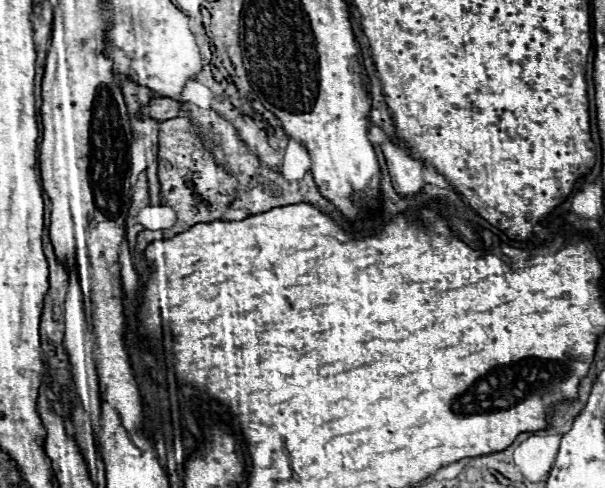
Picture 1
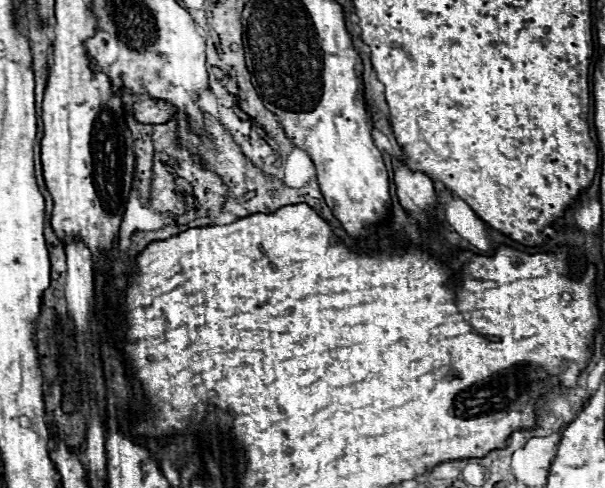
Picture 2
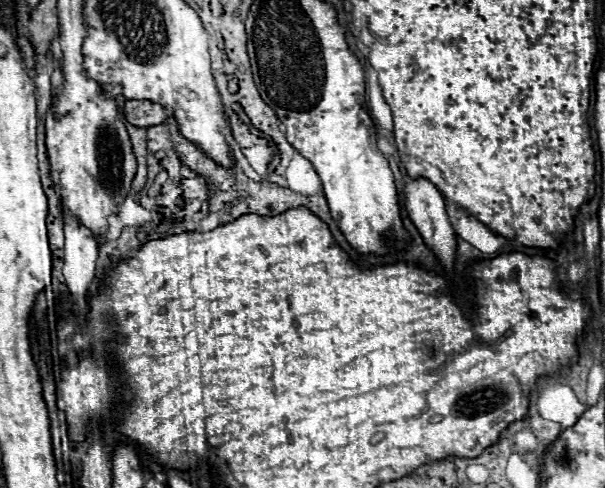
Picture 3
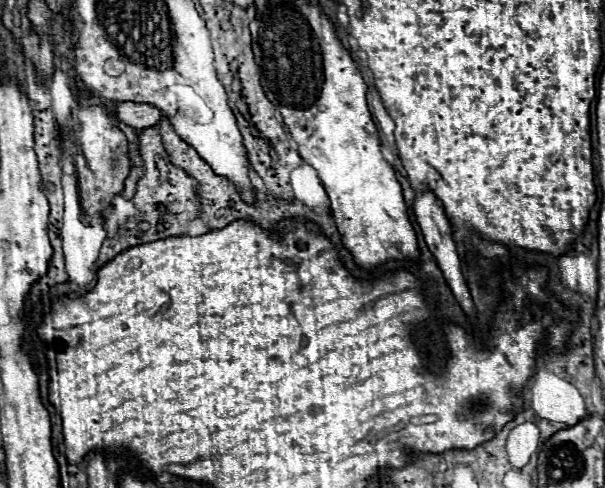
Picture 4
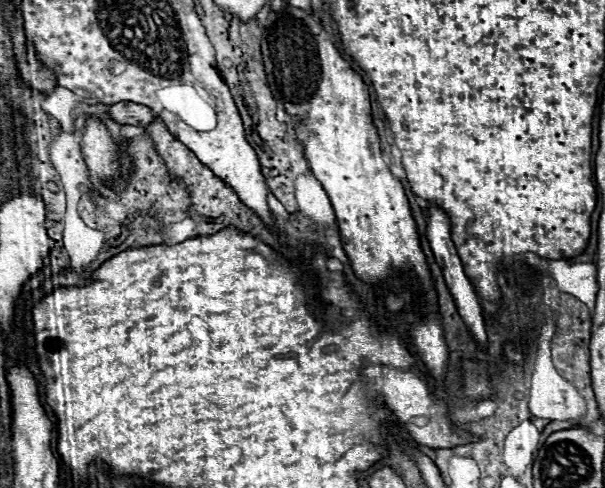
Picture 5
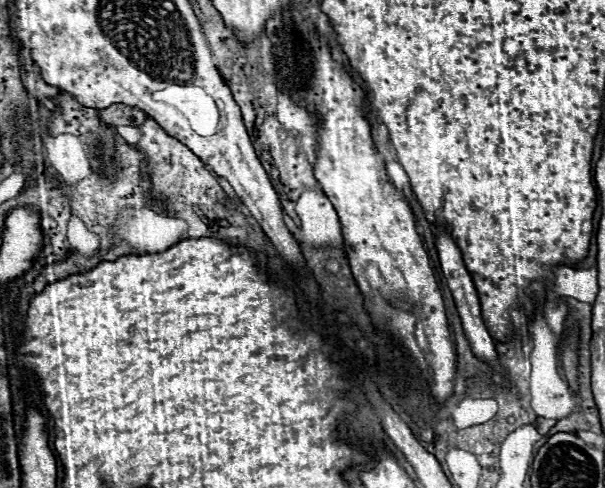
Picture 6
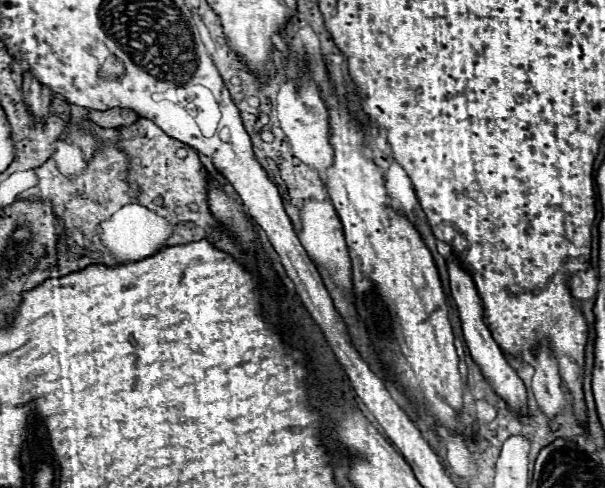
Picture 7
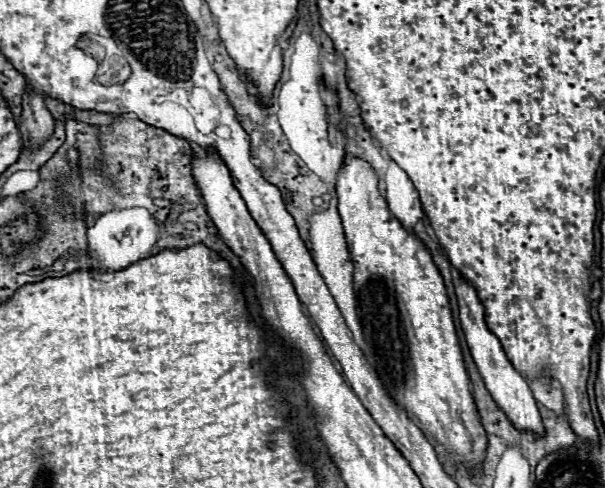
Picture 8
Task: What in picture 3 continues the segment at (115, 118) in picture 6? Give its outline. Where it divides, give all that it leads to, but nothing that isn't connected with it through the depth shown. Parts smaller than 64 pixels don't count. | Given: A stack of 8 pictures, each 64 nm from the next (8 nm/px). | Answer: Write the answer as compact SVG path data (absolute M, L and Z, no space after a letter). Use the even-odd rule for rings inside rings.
M128 100L122 106L122 114L128 124L148 128L148 126L158 126L164 124L168 118L168 112L150 100Z

